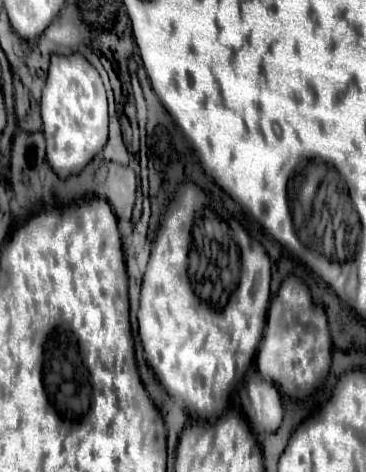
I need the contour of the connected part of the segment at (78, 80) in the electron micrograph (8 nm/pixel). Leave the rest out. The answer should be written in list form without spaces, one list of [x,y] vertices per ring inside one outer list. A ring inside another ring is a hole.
[[[80,54],[52,56],[40,108],[44,120],[46,160],[50,168],[62,180],[80,174],[82,168],[102,152],[108,140],[108,104],[100,74]]]

